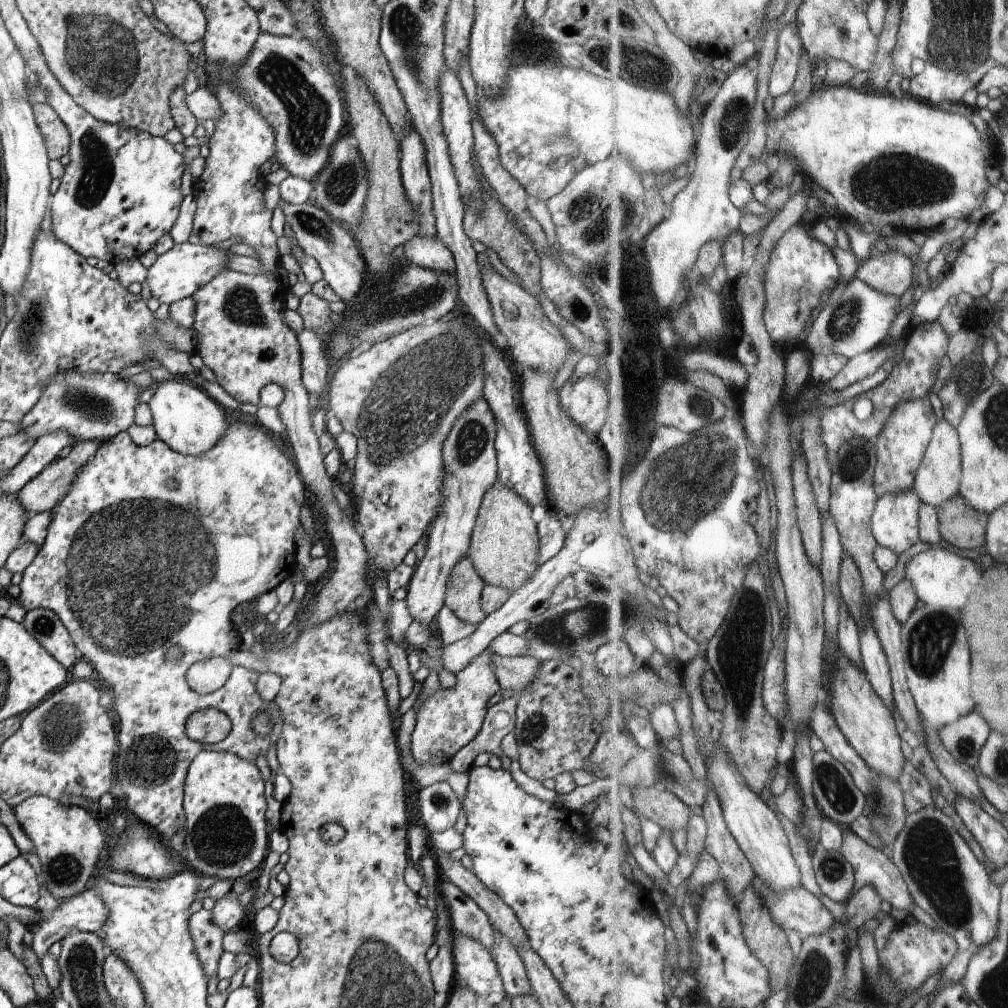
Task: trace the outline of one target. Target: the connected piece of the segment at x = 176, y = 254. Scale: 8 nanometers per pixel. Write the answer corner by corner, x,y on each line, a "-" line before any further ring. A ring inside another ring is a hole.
176,244
172,250
166,254
159,256
147,269
146,280
152,297
156,298
160,304
168,304
169,306
186,297
192,297
192,294
203,288
218,272
229,270
228,256
231,252
214,248
211,245
195,246
194,244

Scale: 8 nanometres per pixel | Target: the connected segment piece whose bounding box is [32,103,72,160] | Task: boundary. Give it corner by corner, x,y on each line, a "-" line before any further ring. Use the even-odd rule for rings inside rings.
35,103
32,105
32,111
36,124
44,136
49,159
59,160
69,154
72,136
56,112
46,103

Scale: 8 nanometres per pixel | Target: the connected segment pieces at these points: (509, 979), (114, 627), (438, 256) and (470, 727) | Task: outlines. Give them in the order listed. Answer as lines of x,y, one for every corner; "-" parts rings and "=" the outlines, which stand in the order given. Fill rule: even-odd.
494,928
494,935
496,942
492,948
491,956
496,962
498,973
502,978
506,993
513,999
514,996
522,996
522,994
532,994
534,1000
538,1001
538,996
533,993
532,986
530,985
530,978
526,972
526,966
521,960
519,954
514,950
512,942
502,936
502,932
498,932
=
230,421
224,436
220,438
219,442
216,442
216,446
202,452
202,454
196,454
196,456
179,454
159,439
151,444
139,446
134,443
127,431
120,432
111,440
102,443
95,458
88,464
84,464
84,468
76,470
76,478
72,480
72,488
68,488
68,494
52,508
52,519
41,550
32,564
23,571
24,575
19,585
22,593
15,602
24,607
26,611
34,609
52,610
60,618
64,628
68,630
80,657
91,664
99,678
104,680
109,687
114,698
113,706
116,708
116,714
118,714
117,726
119,727
117,733
118,756
116,756
116,764
114,764
113,781
120,784
122,792
126,795
126,804
128,804
130,812
138,816
143,824
152,826
166,843
170,842
176,832
185,830
186,816
183,808
185,778
192,760
195,760
200,752
213,750
232,752
244,760
256,763
256,758
260,754
266,755
270,746
275,746
274,742
278,743
278,740
270,742
268,738
258,736
252,730
252,720
256,718
256,714
266,712
265,709
268,706
260,700
256,690
258,673
242,666
230,667
225,690
215,691
204,696
189,688
186,674
188,669
198,661
219,656
229,658
232,656
232,652
239,650
241,634
238,627
232,622
233,609
242,601
256,600
256,597
259,598
262,594
275,590
281,582
290,578
291,574
297,570
294,534
301,524
300,514
304,507
304,492
306,490
303,478
299,475
297,464
294,464
290,460
290,456
284,454
276,444
272,444
268,430
259,424
250,426
250,424
-
94,640
100,646
104,646
106,650
112,650
116,654
104,652
102,648
98,648
94,644
-
172,646
182,648
182,656
178,660
166,660
164,658
166,650
-
204,708
214,708
214,710
220,710
222,714
228,716
231,721
231,733
226,736
224,741
204,744
188,738
188,734
186,734
188,716
198,712
198,710
204,710
=
417,236
402,244
407,263
430,268
437,272
455,272
452,252
437,237
=
489,647
486,650
484,658
476,657
462,672
458,672
452,688
442,688
440,685
420,704
416,712
416,726
410,736
410,752
416,762
433,766
449,763
480,732
488,702
500,690
490,660
494,652

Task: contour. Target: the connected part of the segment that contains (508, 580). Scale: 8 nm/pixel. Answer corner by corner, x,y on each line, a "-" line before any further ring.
502,482
496,484
484,494
484,502
480,506
476,525
472,532
469,559
476,574
484,580
484,584
506,588
508,592
516,592
538,572
538,539
537,524
532,520
532,506
524,502
514,490

